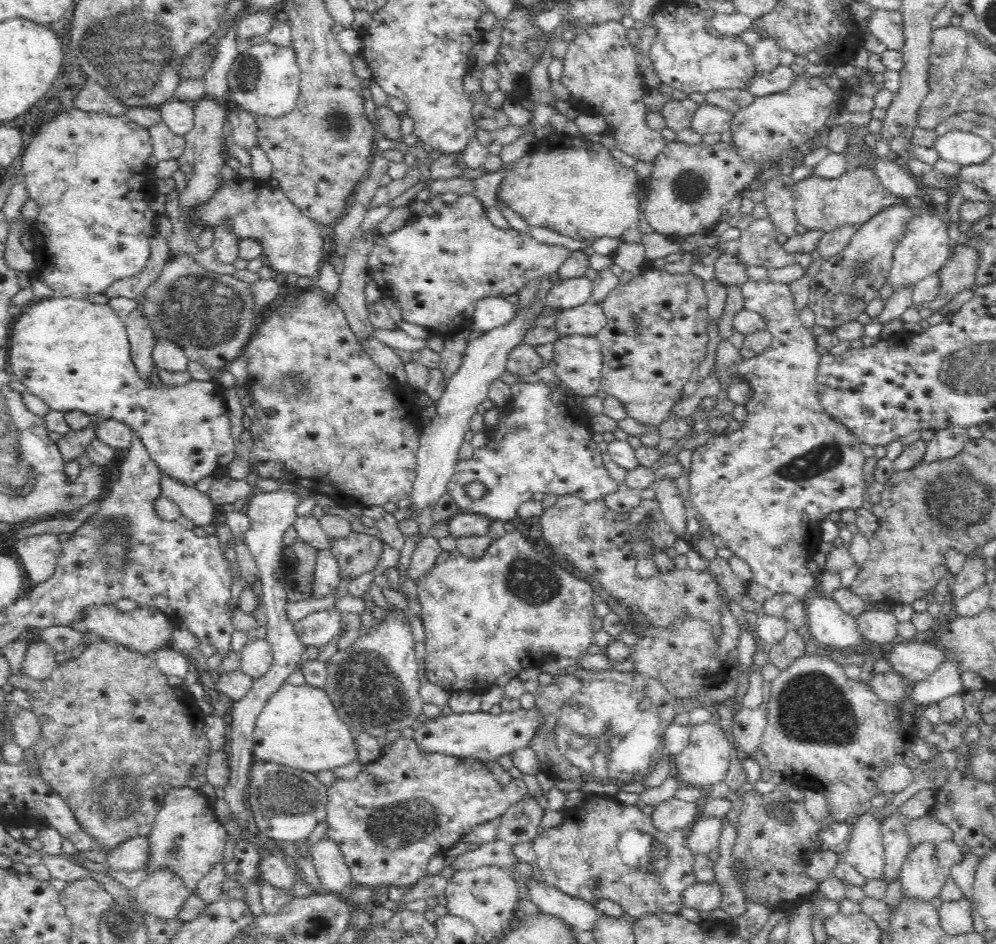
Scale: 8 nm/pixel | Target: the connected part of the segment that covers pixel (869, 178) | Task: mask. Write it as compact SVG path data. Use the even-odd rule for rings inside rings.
M861 167L855 172L845 173L833 180L808 177L795 183L793 188L793 209L798 224L807 229L830 230L842 223L862 224L868 217L882 208L901 201L900 198L886 192L873 170Z

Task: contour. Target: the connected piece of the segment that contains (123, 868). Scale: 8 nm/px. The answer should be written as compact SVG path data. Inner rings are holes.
M149 835L135 836L109 852L104 865L114 873L145 871L149 868L150 856Z

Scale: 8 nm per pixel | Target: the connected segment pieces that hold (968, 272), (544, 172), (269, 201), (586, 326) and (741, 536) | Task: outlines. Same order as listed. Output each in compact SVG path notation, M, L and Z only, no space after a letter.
M958 244L954 248L954 256L938 270L939 291L933 299L923 302L924 310L938 311L952 300L954 294L958 294L962 290L972 289L977 257L978 255L964 247L964 244Z
M554 134L538 140L522 158L504 170L504 178L500 180L495 196L502 206L516 212L529 226L542 226L574 241L593 241L602 236L616 236L625 242L638 243L644 234L638 225L641 208L636 200L637 184L638 178L633 168L618 163L602 144L582 137Z
M239 175L231 180L220 179L215 184L214 192L211 192L206 200L194 203L181 212L185 218L187 228L198 228L199 230L215 230L216 228L225 227L236 241L252 240L262 249L260 257L263 264L282 272L289 274L294 272L299 276L307 276L312 278L313 282L317 278L317 274L324 260L324 236L322 236L322 223L314 217L306 216L297 204L289 199L280 187L272 187L262 179L241 178Z
M588 301L570 308L557 308L554 324L550 330L555 336L595 335L605 323L605 316L600 304Z
M764 277L761 279L748 279L740 285L740 288L744 308L764 315L764 317L770 321L768 331L771 332L774 338L771 340L770 346L760 354L757 354L754 358L746 359L744 362L740 362L740 364L728 368L726 372L720 372L720 380L726 382L728 385L731 383L730 376L732 376L734 372L740 374L740 376L750 384L752 388L752 398L748 399L745 403L748 412L747 421L744 422L744 426L741 429L729 435L715 435L709 437L706 442L697 444L691 456L691 467L688 474L688 499L694 503L694 506L696 506L702 518L704 518L705 522L708 524L709 530L712 533L720 535L724 542L726 542L727 548L730 548L734 555L748 562L754 574L752 580L774 594L791 595L796 601L806 603L815 595L815 591L818 589L818 575L814 576L812 570L808 568L808 564L810 564L810 560L812 560L812 552L810 552L810 548L808 548L810 541L806 540L806 530L816 530L818 524L824 521L824 518L826 518L830 512L842 511L849 508L857 509L865 505L862 496L863 488L865 487L865 484L862 482L862 471L865 460L867 459L864 457L867 451L849 430L846 430L841 424L835 423L827 414L824 414L817 403L815 370L820 355L816 352L815 334L810 329L804 328L799 321L798 315L796 315L796 311L794 311L794 298L792 297L788 283L770 279L770 277Z

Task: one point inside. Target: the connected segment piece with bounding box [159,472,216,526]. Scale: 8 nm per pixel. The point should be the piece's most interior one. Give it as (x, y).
(194, 504)

